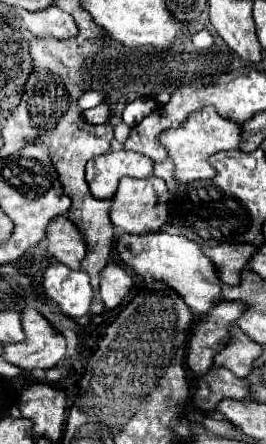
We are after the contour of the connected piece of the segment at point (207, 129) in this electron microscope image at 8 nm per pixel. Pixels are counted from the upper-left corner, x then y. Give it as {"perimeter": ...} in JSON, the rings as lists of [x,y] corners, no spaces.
{"perimeter":[[[202,107],[196,113],[192,113],[180,127],[164,131],[158,137],[158,141],[166,147],[168,159],[174,163],[176,181],[186,183],[196,179],[210,179],[214,177],[214,167],[208,163],[208,157],[222,149],[238,149],[240,127],[232,121],[226,121],[224,117],[218,117],[218,113],[214,113],[214,107]]]}

